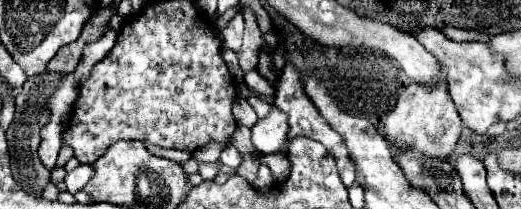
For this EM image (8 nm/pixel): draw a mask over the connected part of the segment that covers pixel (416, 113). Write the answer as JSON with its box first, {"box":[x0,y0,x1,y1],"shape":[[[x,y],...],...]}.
{"box":[384,81,462,161],"shape":[[[440,81],[434,89],[412,83],[400,95],[394,111],[386,117],[384,139],[388,143],[394,143],[394,147],[400,151],[416,149],[430,159],[446,161],[454,151],[460,131],[462,131],[462,121],[460,121],[460,115],[456,113],[456,107],[448,95],[446,81]]]}

